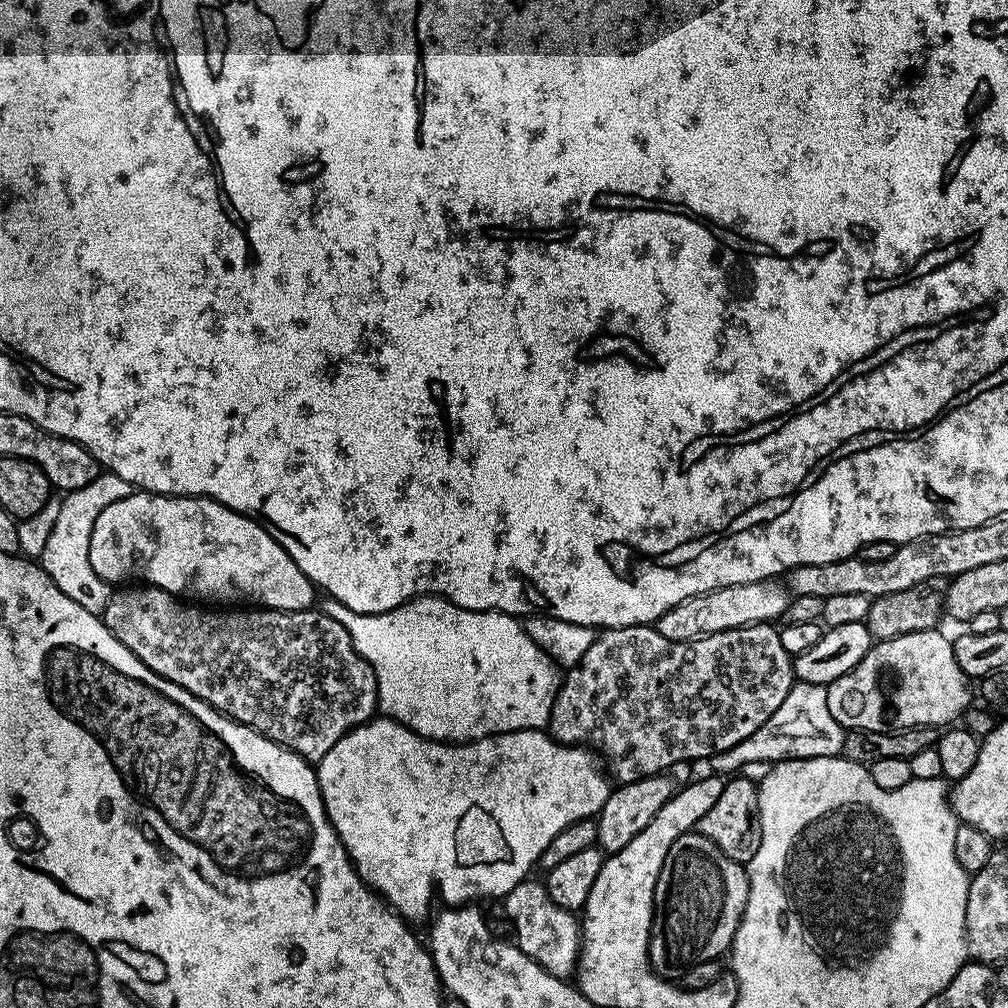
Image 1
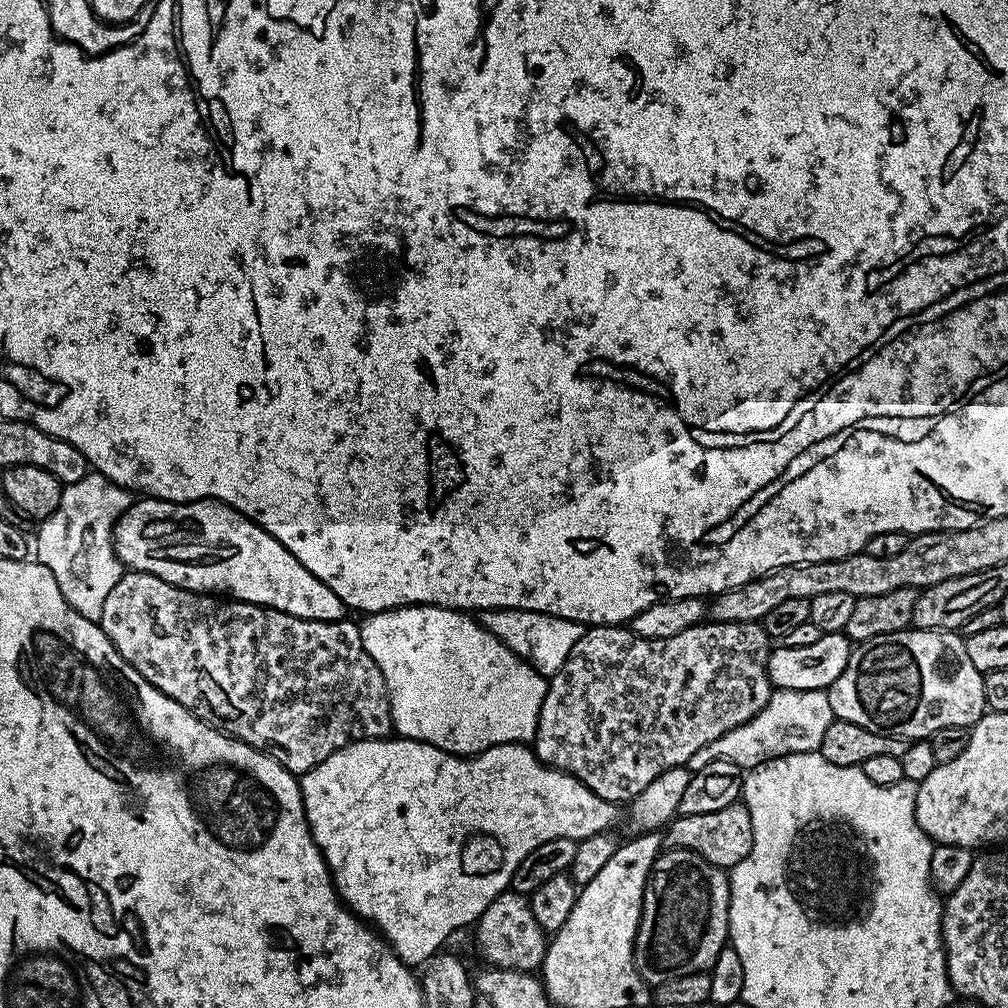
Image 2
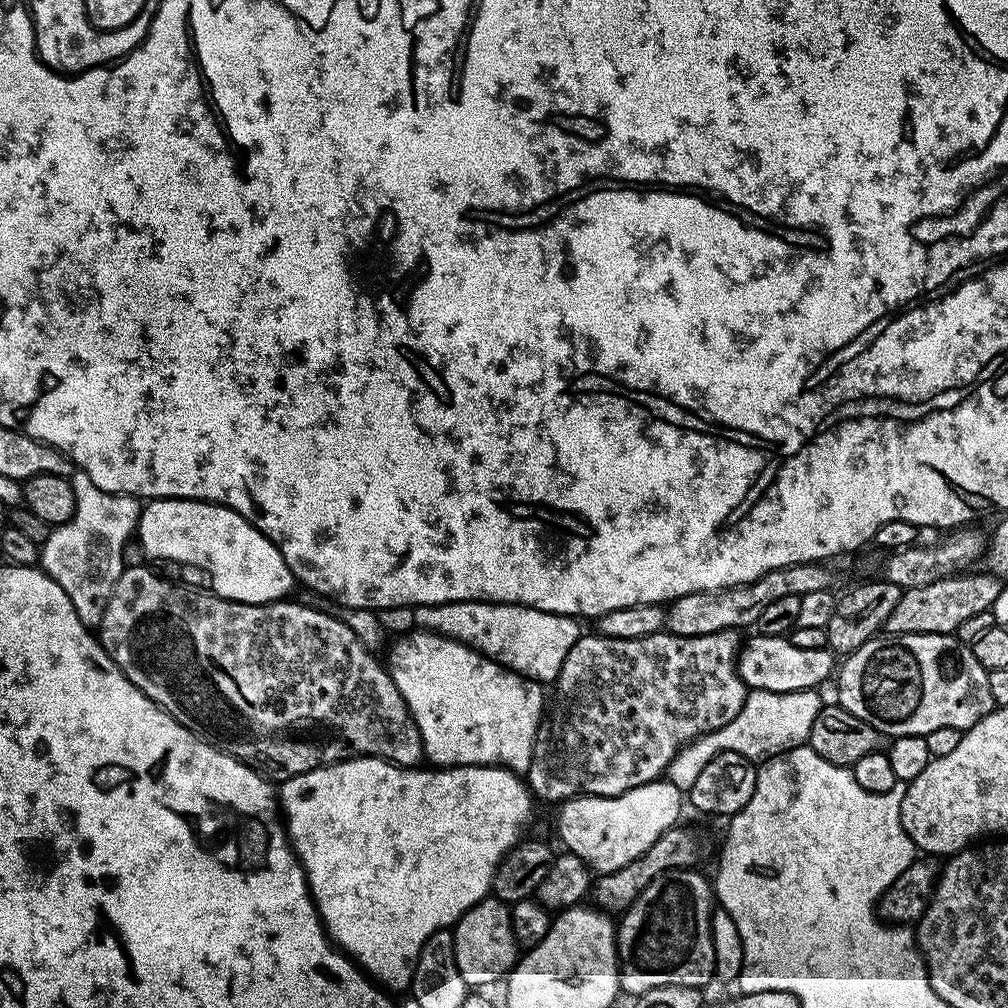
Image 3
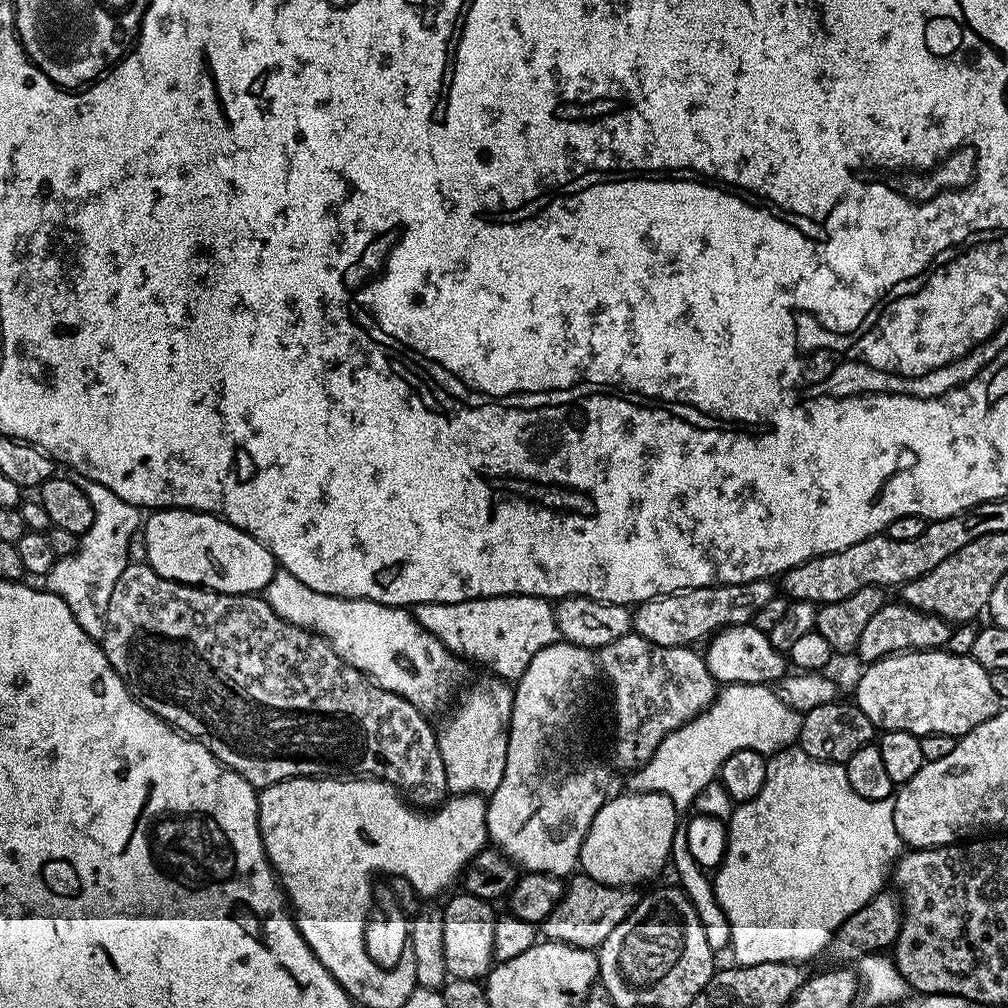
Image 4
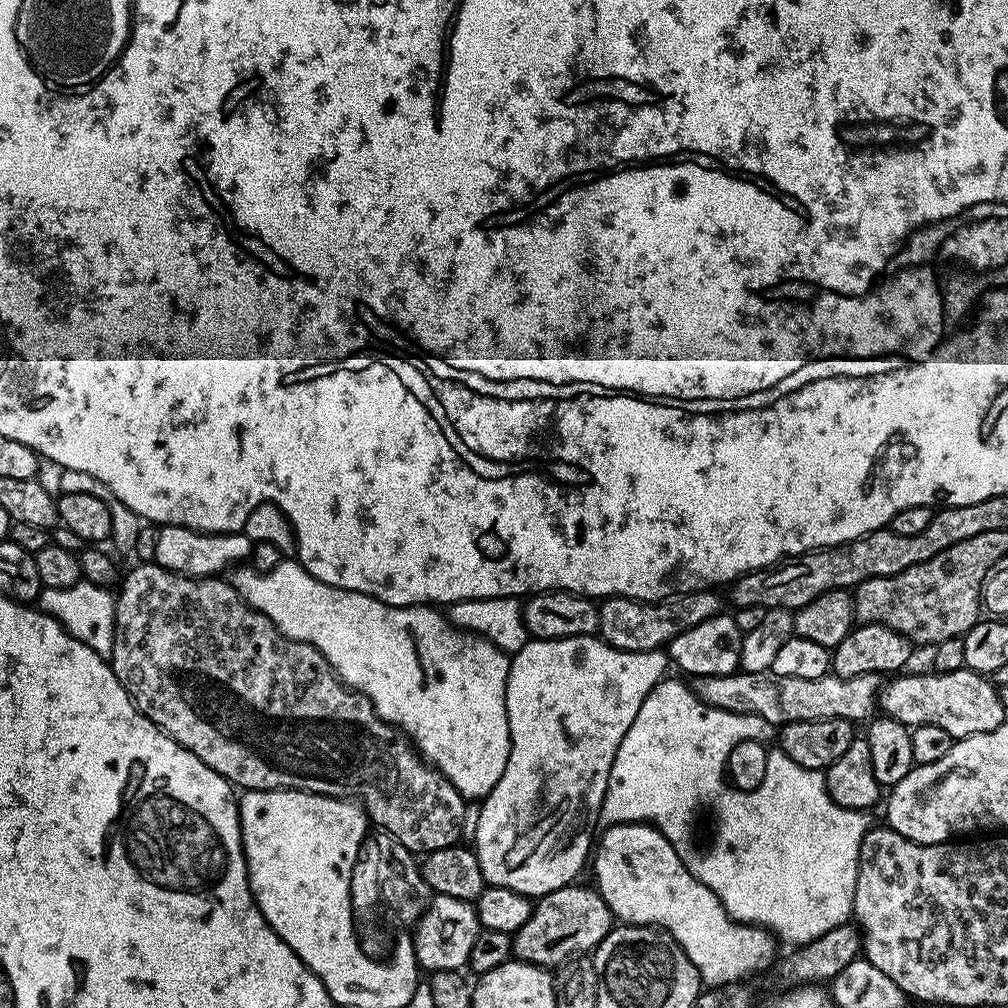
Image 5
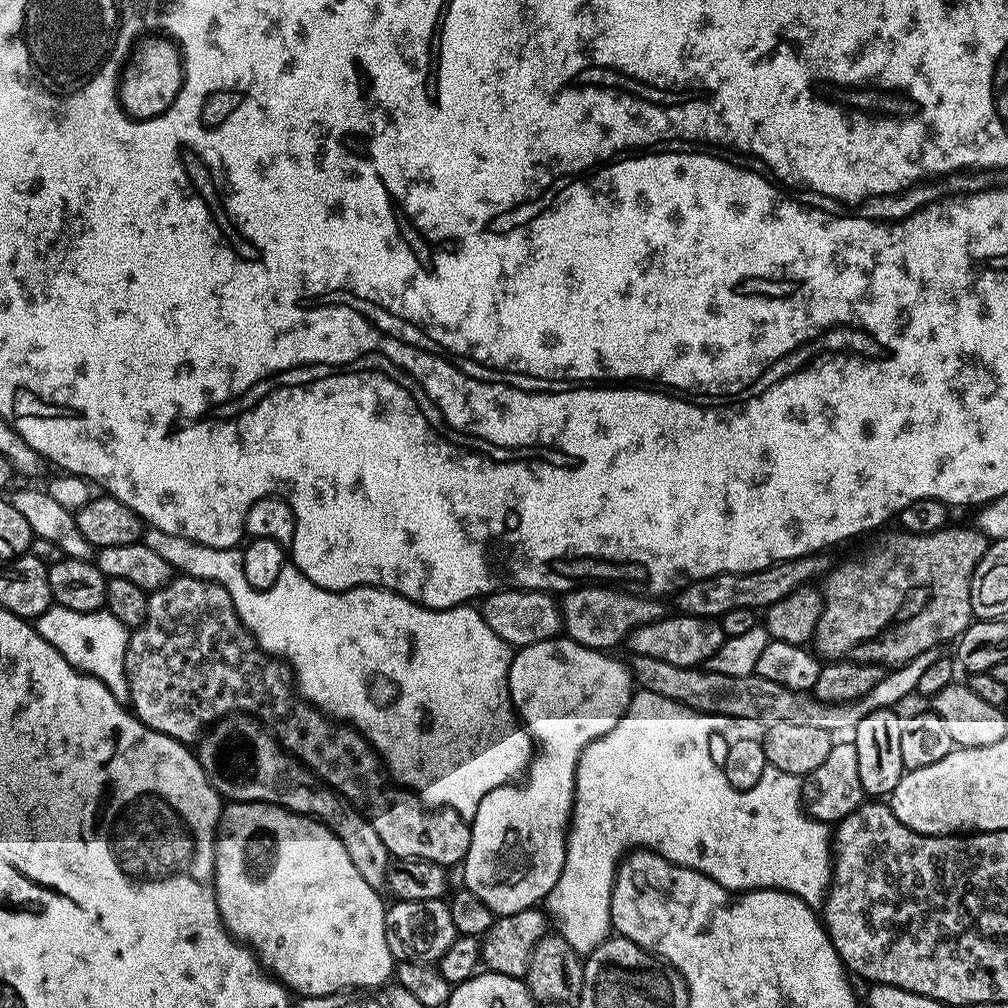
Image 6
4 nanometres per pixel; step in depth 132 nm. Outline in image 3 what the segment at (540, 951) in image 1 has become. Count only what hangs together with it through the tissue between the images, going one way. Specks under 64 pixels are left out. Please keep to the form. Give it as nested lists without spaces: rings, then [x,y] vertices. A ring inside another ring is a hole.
[[[495,898],[479,900],[456,921],[452,937],[458,970],[462,970],[462,978],[473,989],[483,989],[480,988],[483,984],[492,984],[495,980],[503,981],[516,967],[518,945],[514,938],[512,910],[502,900]]]

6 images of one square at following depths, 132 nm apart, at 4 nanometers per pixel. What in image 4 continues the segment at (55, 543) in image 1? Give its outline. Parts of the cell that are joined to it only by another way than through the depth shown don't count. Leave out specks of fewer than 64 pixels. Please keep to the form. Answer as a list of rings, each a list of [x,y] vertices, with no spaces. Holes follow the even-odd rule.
[[[81,479],[79,481],[82,494],[90,498],[90,506],[94,506],[94,522],[90,530],[86,530],[82,537],[82,550],[73,556],[62,556],[56,565],[50,569],[46,577],[47,591],[58,594],[66,606],[70,606],[70,614],[86,630],[90,637],[97,637],[106,622],[106,610],[110,606],[110,594],[114,594],[114,582],[122,574],[124,567],[130,563],[128,539],[137,535],[142,524],[142,516],[137,505],[127,504],[118,494],[106,490],[96,480]]]

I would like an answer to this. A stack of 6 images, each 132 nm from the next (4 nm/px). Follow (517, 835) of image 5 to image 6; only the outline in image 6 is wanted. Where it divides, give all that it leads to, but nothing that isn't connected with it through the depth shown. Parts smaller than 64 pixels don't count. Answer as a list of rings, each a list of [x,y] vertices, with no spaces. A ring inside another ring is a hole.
[[[567,638],[534,642],[513,655],[508,671],[508,689],[517,717],[532,736],[532,760],[519,782],[509,782],[490,790],[486,798],[478,802],[478,810],[470,817],[470,850],[462,865],[463,887],[486,902],[493,917],[518,914],[547,901],[562,874],[568,853],[568,825],[576,801],[576,767],[580,755],[590,742],[610,734],[632,704],[632,669],[625,661],[623,664],[612,656],[615,655],[598,648],[587,648]]]

